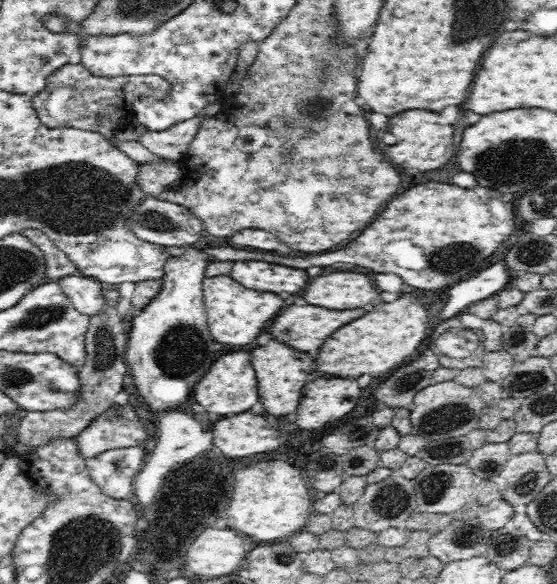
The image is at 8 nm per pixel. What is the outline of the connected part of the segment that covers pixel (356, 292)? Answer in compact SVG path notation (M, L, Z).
M332 272L314 278L304 300L312 306L324 306L330 310L346 310L348 306L364 306L378 296L378 290L364 274L356 272Z

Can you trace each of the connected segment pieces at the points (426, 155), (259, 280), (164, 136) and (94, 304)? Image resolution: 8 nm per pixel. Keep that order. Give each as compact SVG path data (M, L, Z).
M430 110L400 112L396 118L388 122L388 134L392 134L396 142L392 142L392 146L384 146L384 154L400 166L418 168L418 170L440 168L452 158L454 146L452 146L452 126L448 124L442 126L438 120L440 120L438 112L430 112Z
M236 262L232 268L232 278L242 286L268 292L298 292L306 288L308 274L304 270L294 270L270 262Z
M196 115L170 126L163 131L150 131L140 136L139 142L150 152L166 161L178 161L185 157L193 142L199 124L208 116Z
M77 273L59 278L58 282L76 309L88 316L99 313L106 302L104 285L95 278Z

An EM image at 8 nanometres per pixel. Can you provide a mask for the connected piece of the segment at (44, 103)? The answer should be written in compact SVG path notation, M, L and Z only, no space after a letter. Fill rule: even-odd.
M68 64L49 76L46 87L33 96L33 107L37 110L39 119L52 128L68 126L72 128L84 128L78 124L84 122L89 113L102 113L110 121L119 124L120 127L129 125L135 118L132 101L140 97L154 97L158 100L164 98L170 90L170 83L162 76L156 74L134 76L93 76L82 66L76 66L80 70L74 78L68 74Z

